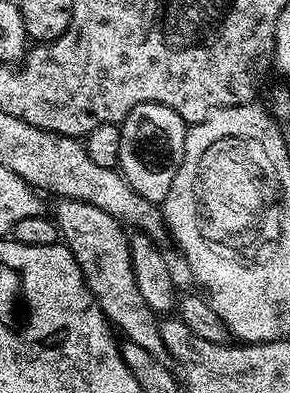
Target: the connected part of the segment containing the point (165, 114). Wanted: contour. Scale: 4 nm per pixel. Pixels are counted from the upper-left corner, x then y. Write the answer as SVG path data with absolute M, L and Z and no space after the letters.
M146 102L134 106L119 126L122 134L119 171L141 198L153 202L164 201L166 194L170 194L178 166L182 166L186 131L183 118L174 114L170 106Z

